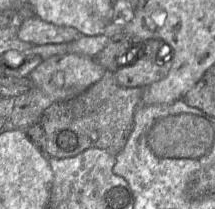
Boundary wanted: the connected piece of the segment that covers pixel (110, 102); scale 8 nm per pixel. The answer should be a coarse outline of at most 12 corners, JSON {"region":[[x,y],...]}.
{"region":[[106,71],[39,122],[45,154],[89,148],[117,155],[132,132],[142,87]]}

